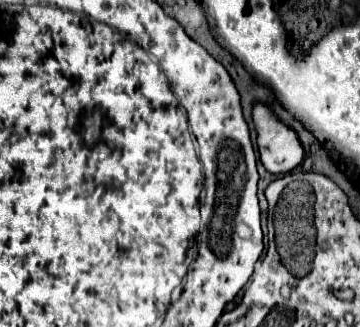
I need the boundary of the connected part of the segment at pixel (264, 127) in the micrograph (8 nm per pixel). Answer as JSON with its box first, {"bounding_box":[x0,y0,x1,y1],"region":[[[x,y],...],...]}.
{"bounding_box":[253,105,305,175],"region":[[[255,105],[253,121],[257,127],[257,143],[265,169],[283,175],[301,165],[305,149],[293,129],[285,127],[265,105]]]}

